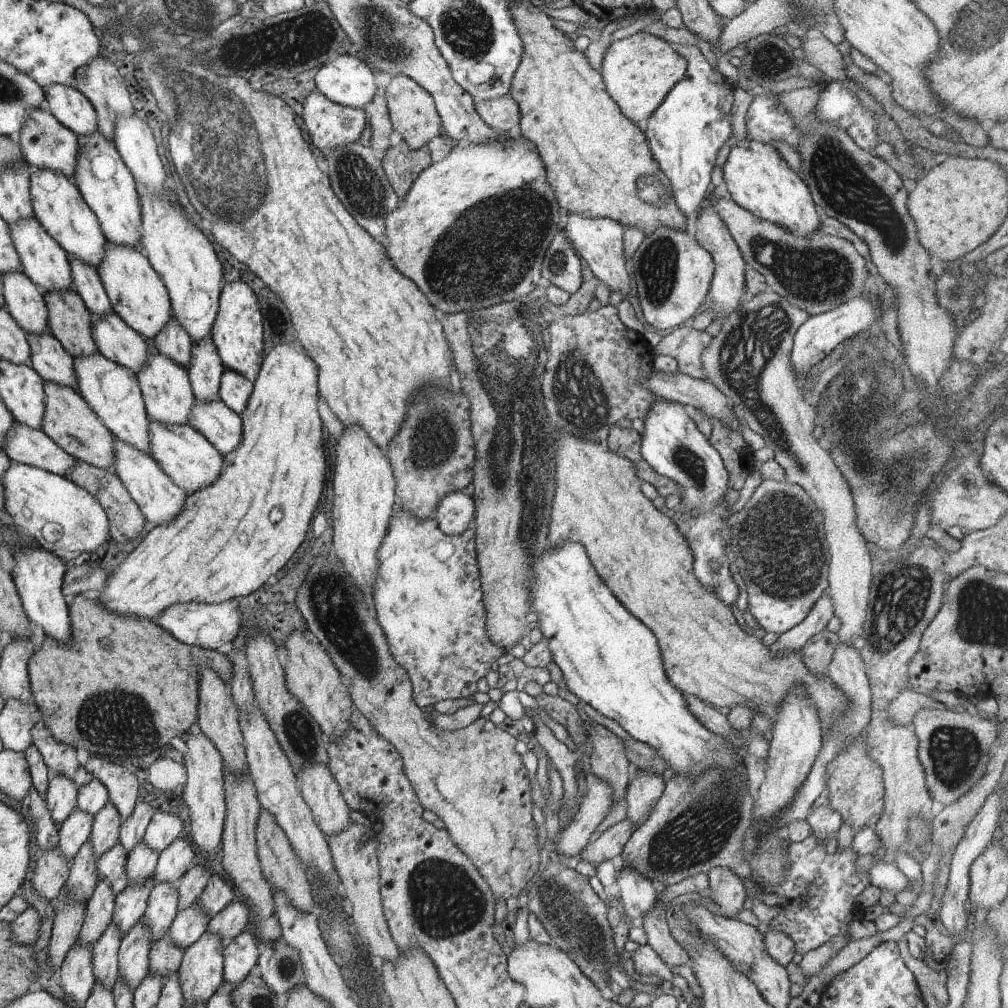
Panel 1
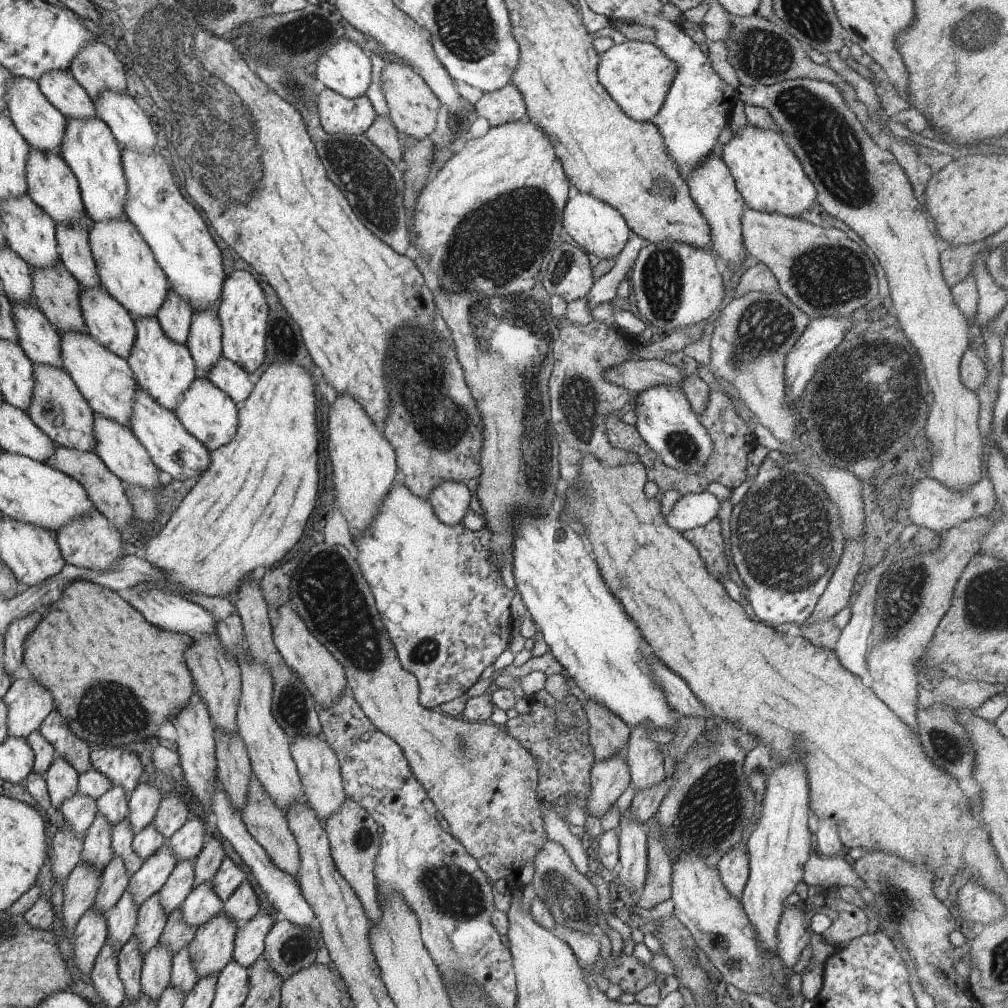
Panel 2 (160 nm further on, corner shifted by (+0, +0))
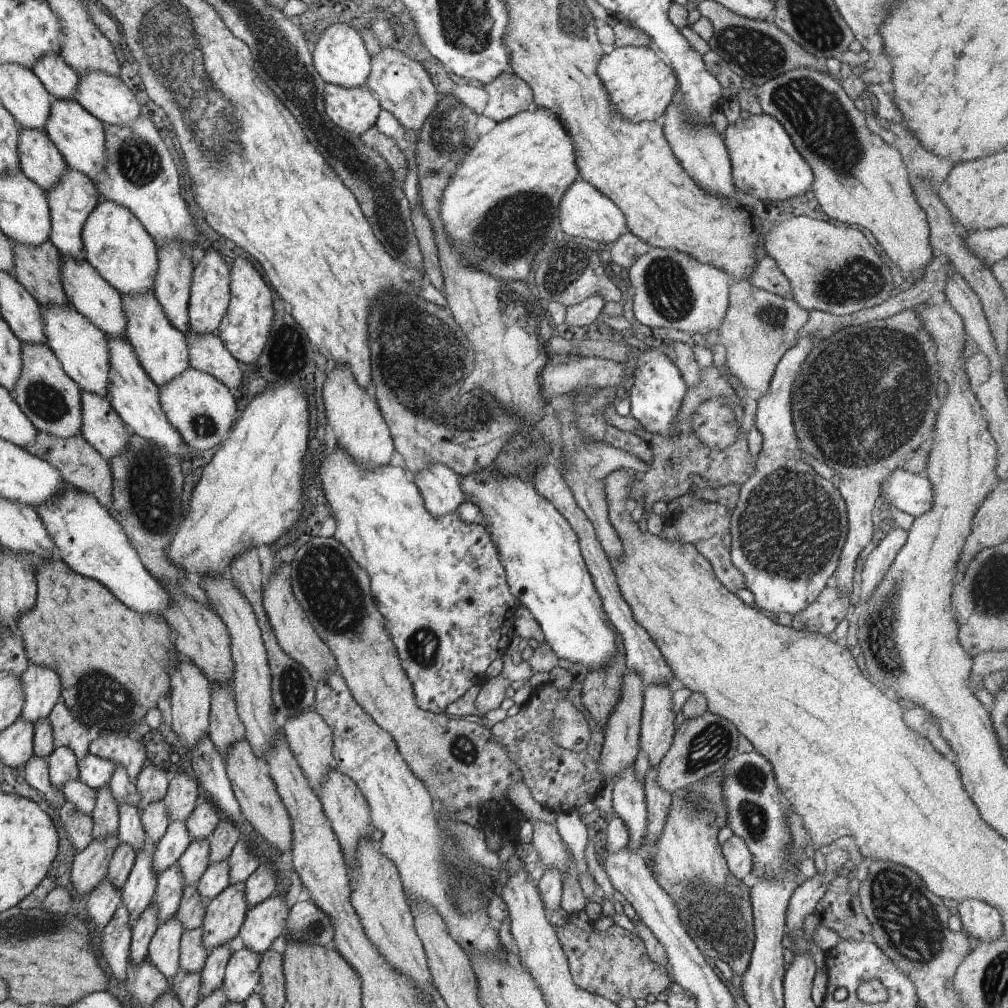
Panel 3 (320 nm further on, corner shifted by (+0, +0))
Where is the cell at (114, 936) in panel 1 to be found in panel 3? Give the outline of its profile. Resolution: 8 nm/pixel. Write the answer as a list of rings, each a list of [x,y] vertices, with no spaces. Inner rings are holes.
[[[146,838],[141,849],[135,853],[135,861],[121,888],[121,902],[130,913],[130,924],[134,926],[140,913],[148,906],[155,896],[157,874],[153,867],[153,856],[156,842]]]

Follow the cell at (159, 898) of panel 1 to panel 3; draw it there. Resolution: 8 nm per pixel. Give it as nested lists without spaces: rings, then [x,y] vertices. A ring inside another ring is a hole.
[[[209,838],[193,840],[182,853],[178,866],[184,875],[185,886],[197,882],[209,865]]]

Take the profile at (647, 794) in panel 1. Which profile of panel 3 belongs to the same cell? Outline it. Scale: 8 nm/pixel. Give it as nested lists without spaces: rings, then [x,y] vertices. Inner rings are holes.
[[[650,683],[643,691],[639,748],[647,756],[650,767],[659,766],[681,720],[672,710],[672,693],[666,683]]]

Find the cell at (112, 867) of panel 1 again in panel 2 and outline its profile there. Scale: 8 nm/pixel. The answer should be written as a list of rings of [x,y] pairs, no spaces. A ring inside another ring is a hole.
[[[122,819],[118,824],[113,826],[112,848],[114,857],[123,858],[127,873],[132,876],[140,870],[143,860],[139,854],[133,849],[133,838],[135,837],[131,820]]]

